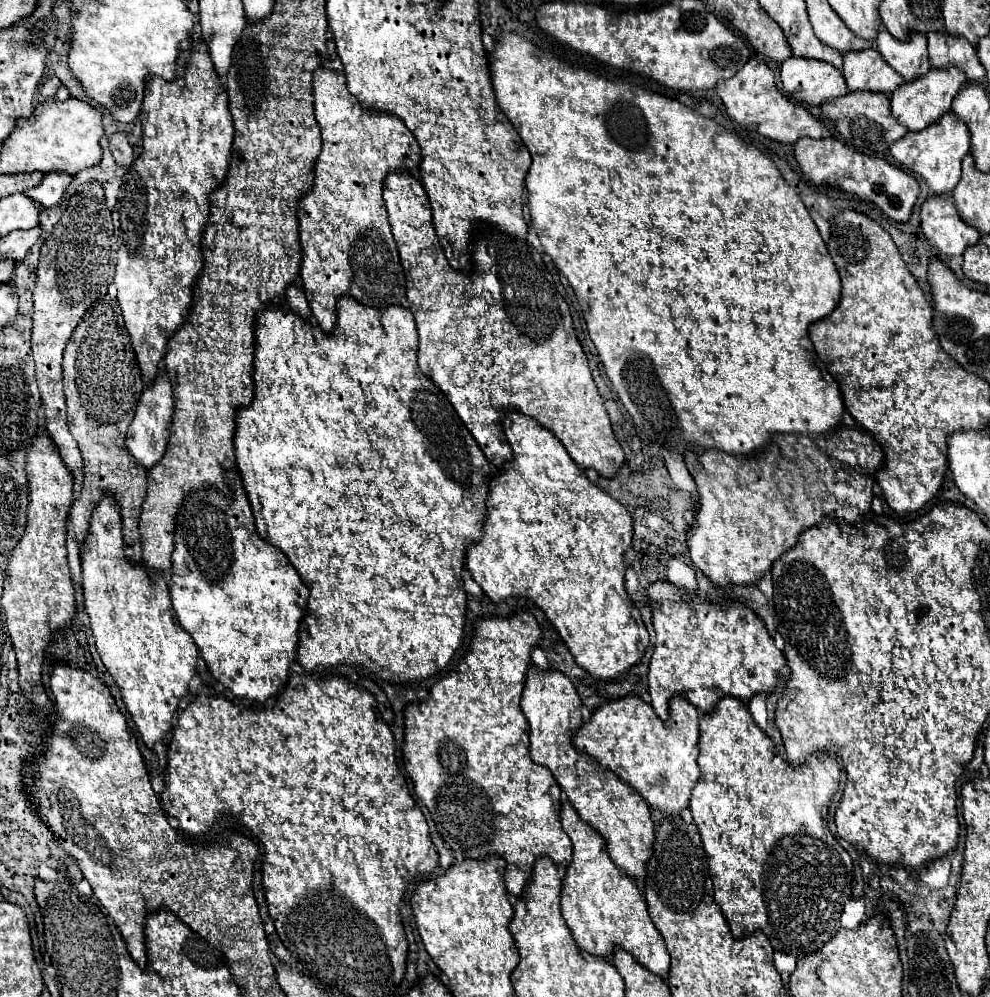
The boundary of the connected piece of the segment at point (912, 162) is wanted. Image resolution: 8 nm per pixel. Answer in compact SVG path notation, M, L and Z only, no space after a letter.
M953 113L943 115L935 125L923 131L917 131L917 133L909 131L903 139L891 145L891 155L895 157L895 161L901 163L911 173L921 175L933 195L953 193L955 185L961 179L961 159L967 153L969 153L969 131Z

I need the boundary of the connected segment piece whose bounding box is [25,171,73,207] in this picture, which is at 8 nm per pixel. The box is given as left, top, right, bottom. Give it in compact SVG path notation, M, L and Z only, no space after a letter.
M53 171L53 173L47 173L43 177L43 181L29 189L25 195L31 197L33 201L45 205L45 207L55 207L61 203L63 195L65 195L65 189L73 183L73 177L69 173L61 173L61 171Z

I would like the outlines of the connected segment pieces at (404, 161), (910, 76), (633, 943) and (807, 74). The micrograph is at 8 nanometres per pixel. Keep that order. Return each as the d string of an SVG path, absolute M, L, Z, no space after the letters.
M319 67L313 73L313 97L315 119L321 127L323 147L315 163L315 185L309 195L299 203L299 237L303 247L301 279L303 291L309 301L311 313L325 333L333 333L337 323L337 301L343 295L353 295L367 307L389 307L405 301L407 279L399 261L399 251L387 223L387 209L383 203L383 181L389 173L407 169L419 171L421 147L403 121L389 113L365 111L359 101L347 91L345 77L341 73Z
M881 31L875 47L883 55L887 65L891 65L907 83L929 73L931 69L927 59L927 37L921 33L913 33L913 39L909 43L901 43L887 31Z
M563 803L561 807L561 823L573 841L573 859L561 889L561 913L579 949L605 961L609 961L617 949L623 949L645 969L661 975L663 981L669 981L669 953L661 933L657 933L649 917L647 903L637 883L611 863L603 837L581 821L569 803Z
M789 57L781 63L781 83L789 97L809 107L819 107L847 93L839 69L825 61L809 61L803 57Z

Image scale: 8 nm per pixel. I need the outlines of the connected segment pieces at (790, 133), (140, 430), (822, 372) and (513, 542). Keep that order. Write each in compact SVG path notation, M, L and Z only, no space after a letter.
M749 59L745 67L741 67L731 79L717 83L717 95L721 97L727 115L737 121L743 127L751 127L753 131L779 141L793 145L801 137L813 137L823 139L829 137L829 129L813 117L805 107L791 103L787 97L783 97L775 85L773 71L759 59Z
M165 373L157 375L157 379L153 381L153 385L145 387L141 401L137 405L135 411L135 419L129 425L127 431L127 439L125 439L125 447L131 453L131 457L135 459L137 465L151 469L163 455L169 443L169 425L171 425L171 417L173 417L173 393L171 393L171 385Z
M503 33L497 39L489 67L497 103L533 157L525 179L531 223L537 229L545 253L551 255L557 269L571 283L581 305L589 337L597 347L605 373L623 407L649 441L659 447L669 447L677 455L685 455L687 451L697 453L703 449L721 449L729 455L753 455L757 449L765 449L773 435L779 433L835 433L841 427L845 403L839 385L815 355L809 339L809 325L827 317L837 307L841 299L841 277L807 207L785 183L775 163L757 147L747 145L713 119L695 113L679 101L623 81L607 81L591 71L571 67L515 33Z
M505 411L503 427L505 427L505 437L507 437L507 441L509 441L509 445L513 449L513 461L509 465L505 465L503 473L491 481L491 489L489 489L489 497L487 497L485 533L483 533L483 539L467 551L467 569L471 571L473 579L481 585L481 589L487 593L487 597L491 601L501 603L501 601L507 601L511 597L525 597L525 599L531 599L535 605L539 605L543 609L545 617L559 631L559 635L565 641L565 645L569 647L569 651L573 653L577 665L581 665L585 671L589 671L591 677L597 677L597 679L621 679L621 677L625 677L629 673L631 667L641 663L641 659L645 655L645 649L649 647L649 633L645 629L641 613L633 605L633 601L629 599L629 595L625 591L625 569L627 569L625 553L627 553L627 549L631 547L631 541L633 541L631 515L627 513L627 509L619 501L615 501L613 497L603 493L597 485L593 485L587 479L585 471L579 469L579 465L569 457L569 453L565 451L561 441L553 433L549 433L547 429L537 425L531 417L525 417L525 415L517 413L517 411Z

